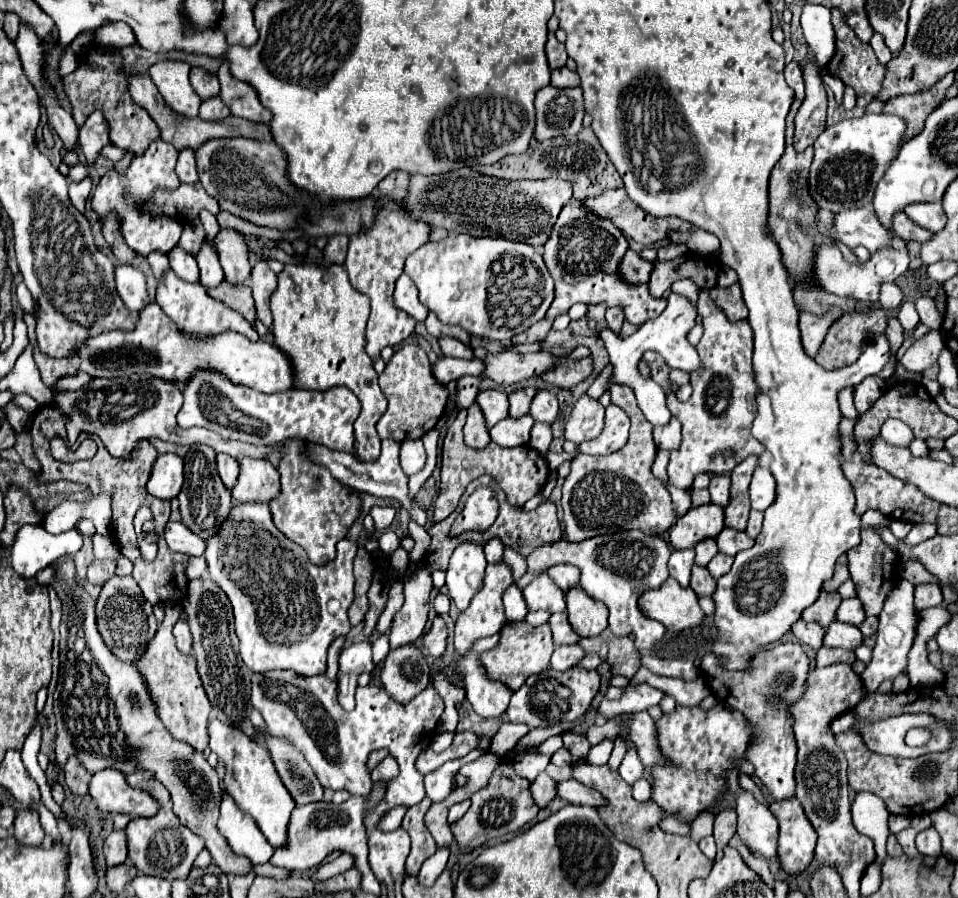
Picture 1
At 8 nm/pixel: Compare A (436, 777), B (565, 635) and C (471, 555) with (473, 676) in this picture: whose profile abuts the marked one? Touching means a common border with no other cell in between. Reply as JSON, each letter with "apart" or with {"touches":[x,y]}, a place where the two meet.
{"A":"apart","B":"apart","C":"apart"}

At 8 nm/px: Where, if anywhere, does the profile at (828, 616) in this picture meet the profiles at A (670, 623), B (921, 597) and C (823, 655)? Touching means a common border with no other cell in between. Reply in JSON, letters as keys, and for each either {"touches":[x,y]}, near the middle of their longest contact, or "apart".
{"A":"apart","B":"apart","C":"apart"}

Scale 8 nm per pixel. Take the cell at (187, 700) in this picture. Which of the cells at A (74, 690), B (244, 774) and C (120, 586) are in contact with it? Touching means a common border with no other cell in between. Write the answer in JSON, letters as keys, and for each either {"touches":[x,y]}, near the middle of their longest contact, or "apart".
{"A":{"touches":[160,716]},"B":{"touches":[208,732]},"C":{"touches":[148,644]}}

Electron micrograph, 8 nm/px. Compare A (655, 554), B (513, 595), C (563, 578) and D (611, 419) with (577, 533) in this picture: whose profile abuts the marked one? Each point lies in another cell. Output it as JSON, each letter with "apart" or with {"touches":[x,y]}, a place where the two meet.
{"A":{"touches":[613,533]},"B":"apart","C":"apart","D":{"touches":[627,437]}}

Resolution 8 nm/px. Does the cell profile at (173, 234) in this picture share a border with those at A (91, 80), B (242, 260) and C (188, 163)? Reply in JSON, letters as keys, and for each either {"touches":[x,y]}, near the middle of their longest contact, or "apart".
{"A":{"touches":[147,147]},"B":"apart","C":{"touches":[175,168]}}

